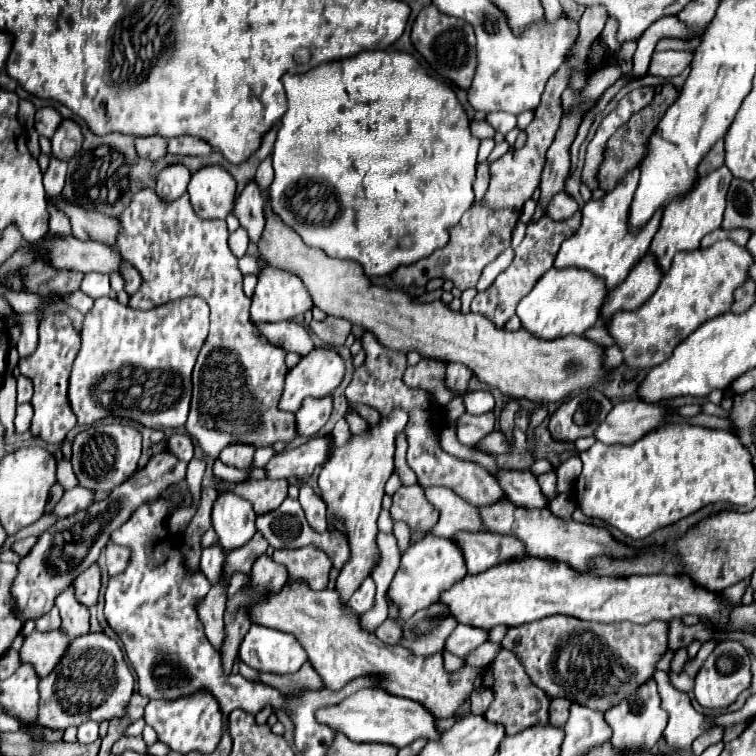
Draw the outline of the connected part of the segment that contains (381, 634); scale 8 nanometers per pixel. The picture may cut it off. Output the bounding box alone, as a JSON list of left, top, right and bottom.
[375,618,403,644]

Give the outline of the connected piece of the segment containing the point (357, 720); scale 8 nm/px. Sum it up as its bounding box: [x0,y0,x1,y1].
[317,688,443,748]

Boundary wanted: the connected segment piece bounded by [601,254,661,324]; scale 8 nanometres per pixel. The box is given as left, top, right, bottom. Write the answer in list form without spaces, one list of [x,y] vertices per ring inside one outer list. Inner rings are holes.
[[[647,254],[629,274],[629,278],[619,284],[615,290],[607,292],[605,302],[601,306],[601,320],[607,324],[615,312],[623,310],[637,310],[643,306],[651,294],[657,290],[661,282],[661,272],[651,254]]]

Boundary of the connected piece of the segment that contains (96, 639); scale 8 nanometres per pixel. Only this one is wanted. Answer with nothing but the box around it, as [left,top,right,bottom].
[37,632,133,728]

